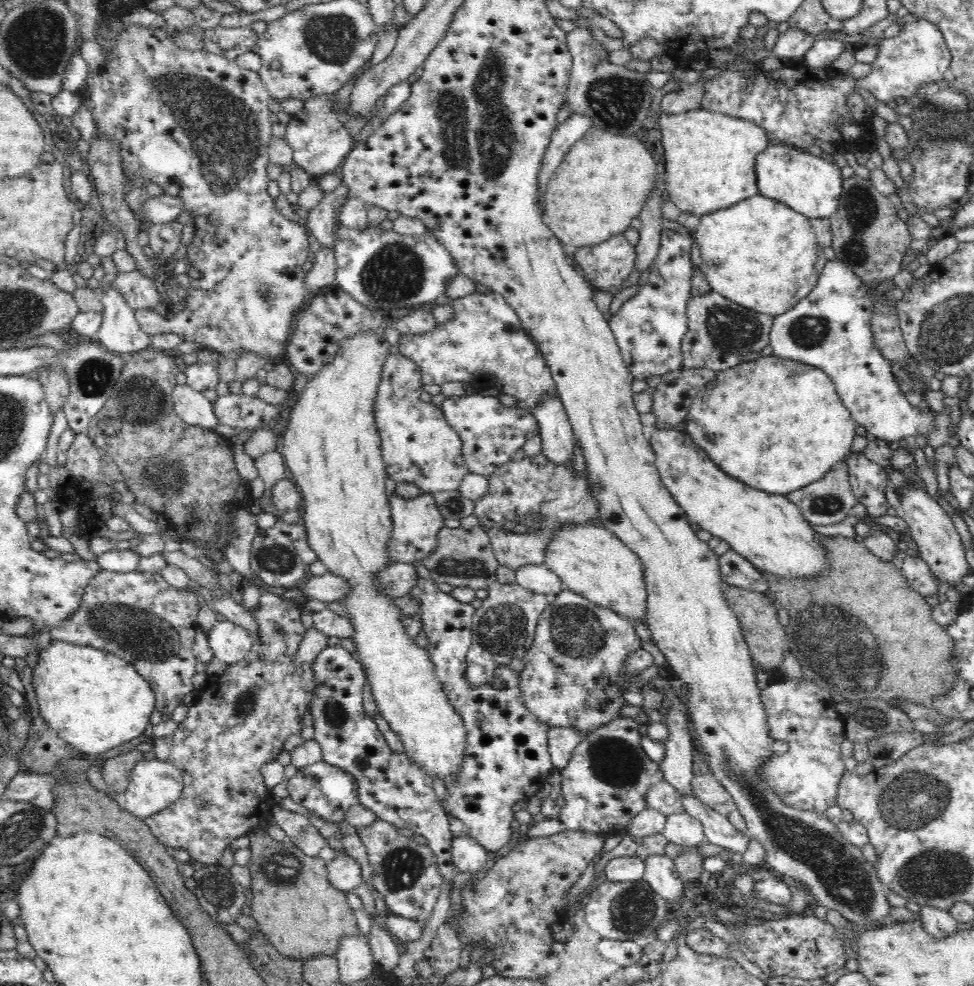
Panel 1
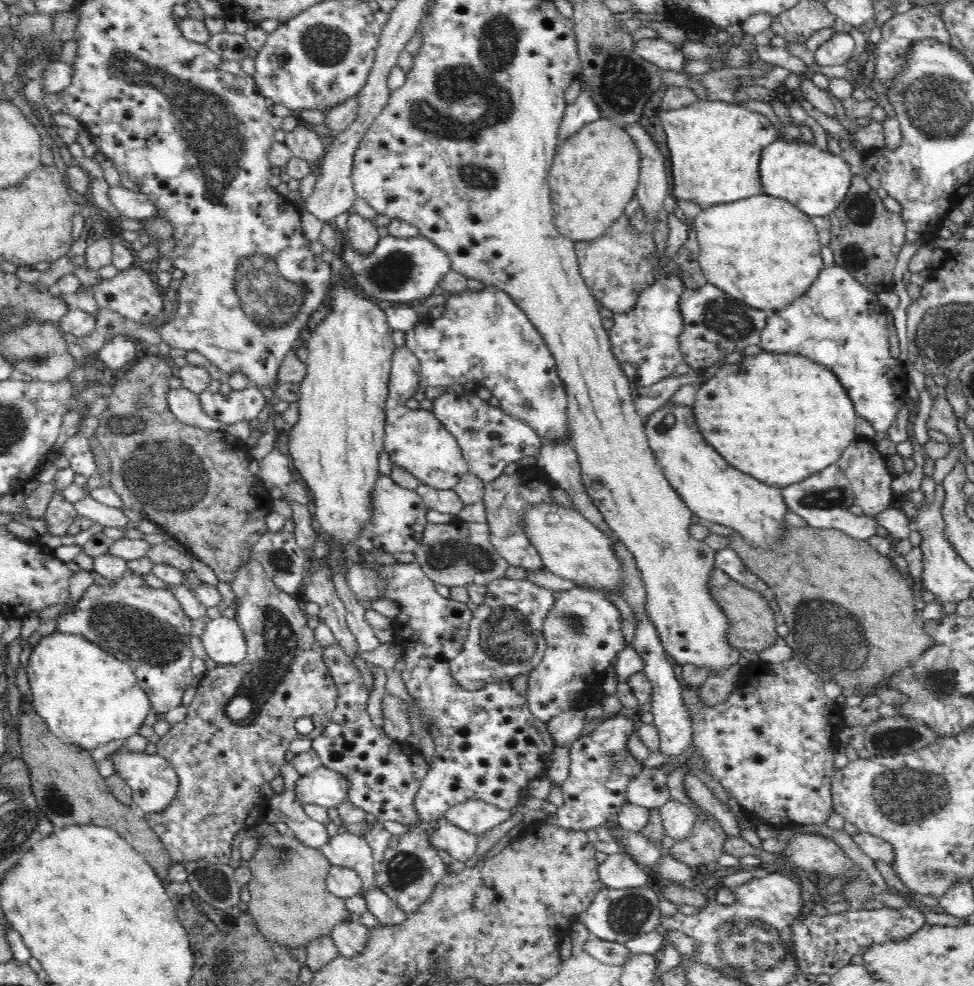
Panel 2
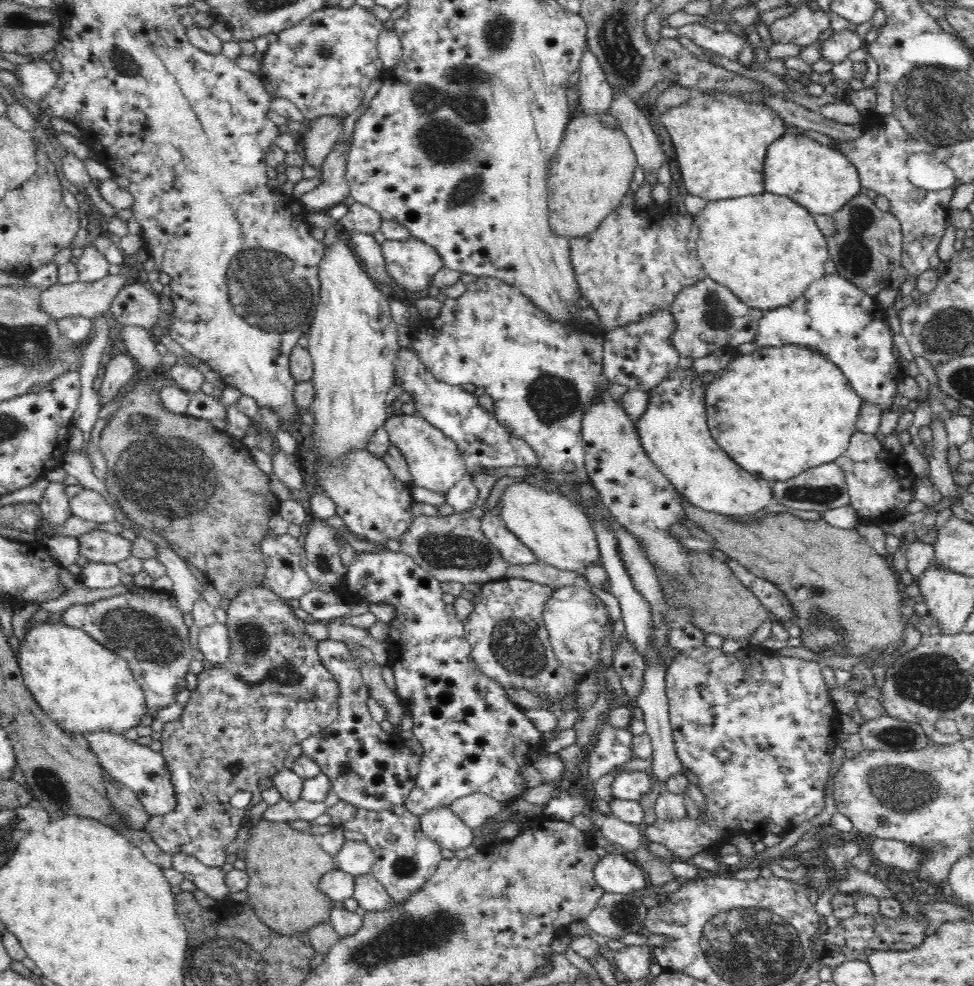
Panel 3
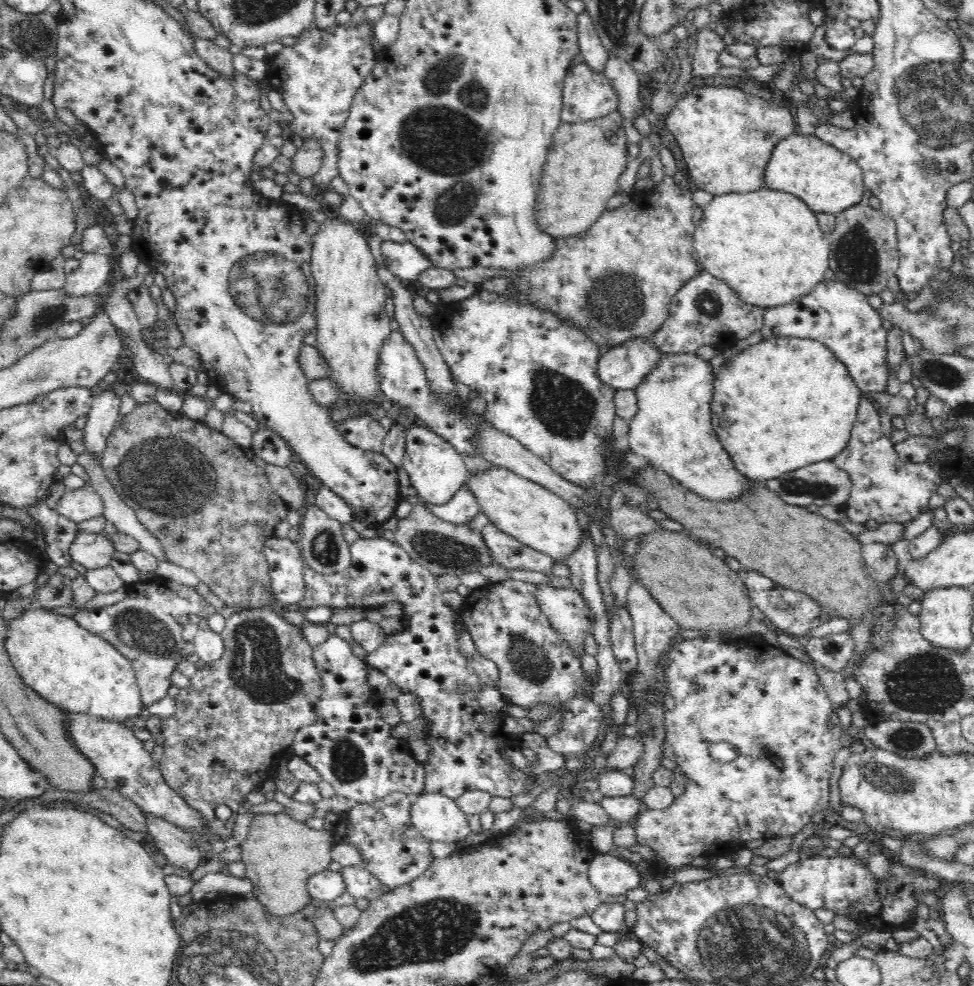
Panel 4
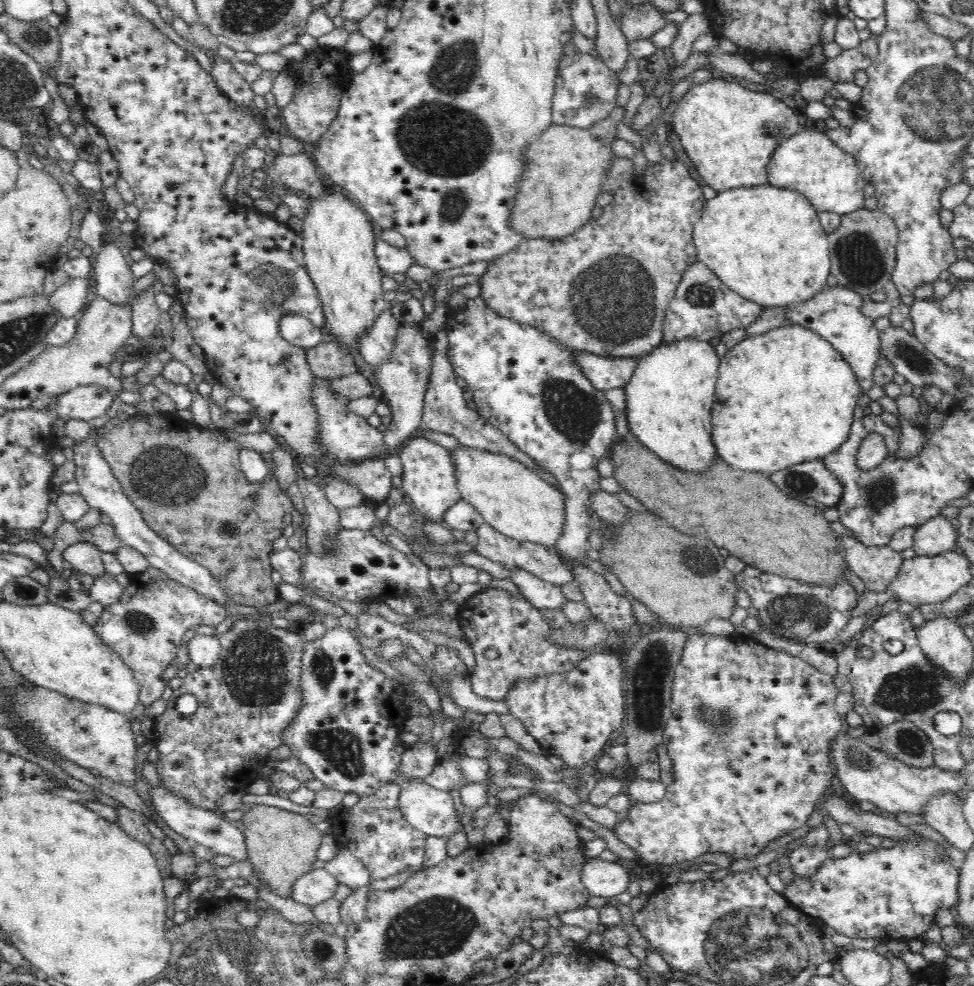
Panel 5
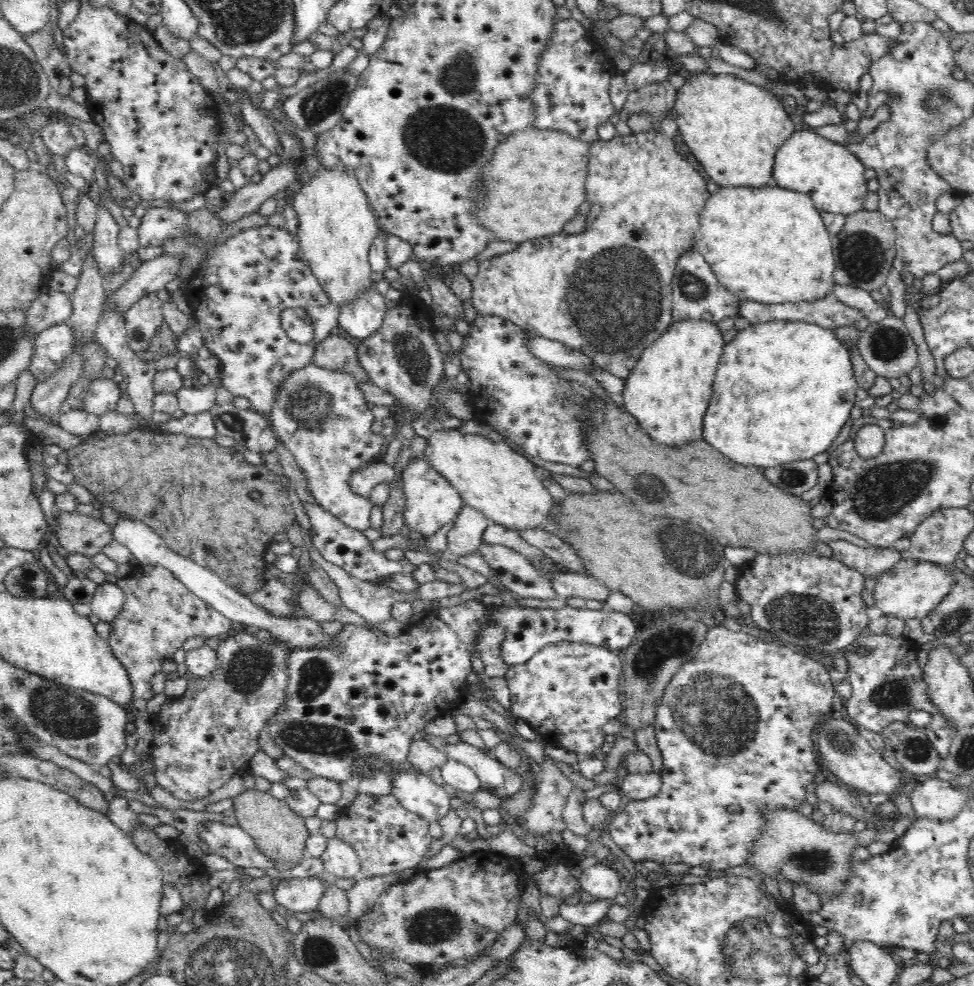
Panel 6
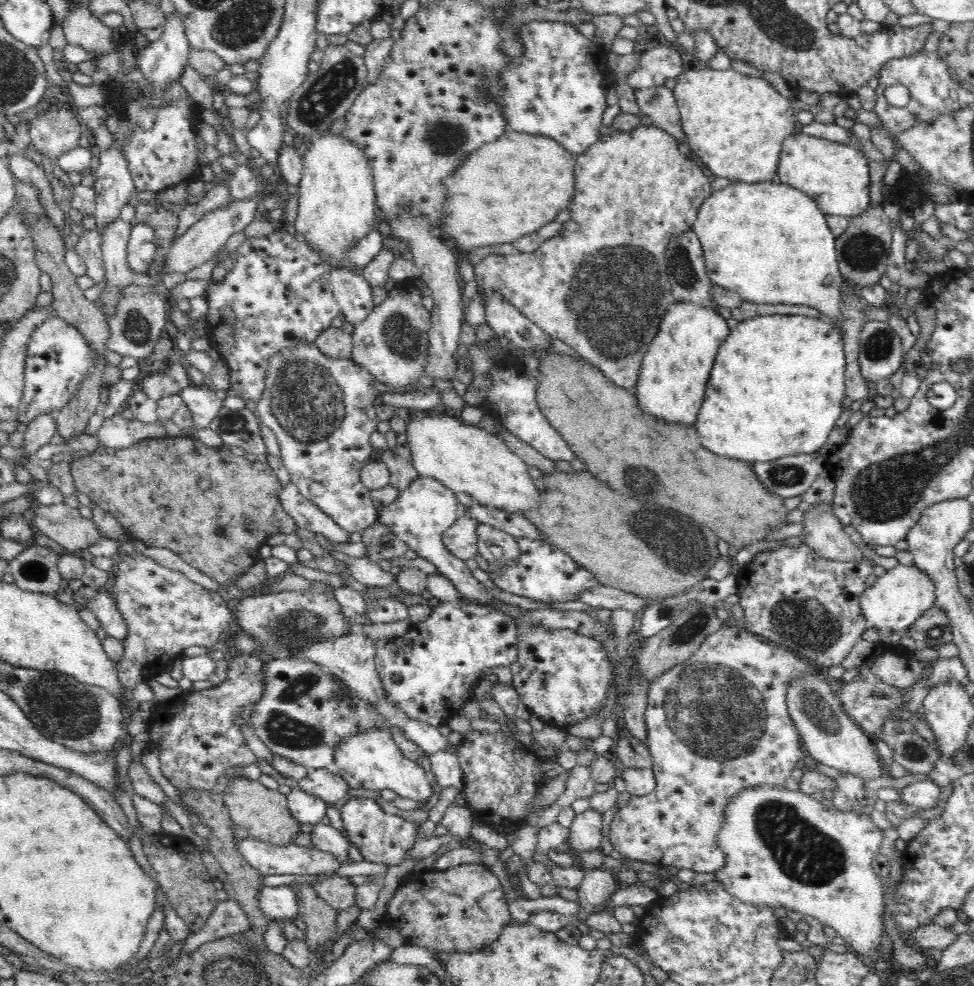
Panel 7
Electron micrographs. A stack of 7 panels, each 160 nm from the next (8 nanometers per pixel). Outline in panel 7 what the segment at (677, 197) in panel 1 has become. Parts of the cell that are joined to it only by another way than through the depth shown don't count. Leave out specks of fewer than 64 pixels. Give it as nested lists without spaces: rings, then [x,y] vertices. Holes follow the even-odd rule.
[[[696,66],[677,76],[673,88],[685,140],[699,162],[706,165],[714,176],[728,178],[732,183],[759,183],[776,181],[777,166],[784,140],[798,129],[798,120],[792,104],[766,79],[746,76],[732,69],[715,70]]]

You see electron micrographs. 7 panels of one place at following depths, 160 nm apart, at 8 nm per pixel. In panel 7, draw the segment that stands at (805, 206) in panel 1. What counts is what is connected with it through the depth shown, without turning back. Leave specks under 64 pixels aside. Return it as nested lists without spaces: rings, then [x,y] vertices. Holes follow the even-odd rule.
[[[799,130],[783,142],[776,180],[805,192],[826,214],[853,217],[869,207],[870,168],[864,153],[852,146],[808,136]]]

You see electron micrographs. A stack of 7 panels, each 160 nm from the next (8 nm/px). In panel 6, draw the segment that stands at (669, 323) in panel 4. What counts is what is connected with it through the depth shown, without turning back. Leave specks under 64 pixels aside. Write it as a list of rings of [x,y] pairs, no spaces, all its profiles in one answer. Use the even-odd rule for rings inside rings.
[[[696,250],[685,252],[684,256],[680,257],[673,274],[671,287],[673,288],[672,323],[686,319],[704,319],[710,321],[710,323],[718,324],[726,318],[736,320],[742,317],[741,304],[744,300],[735,292],[722,286],[719,280],[716,280],[716,274],[710,270],[704,256]]]

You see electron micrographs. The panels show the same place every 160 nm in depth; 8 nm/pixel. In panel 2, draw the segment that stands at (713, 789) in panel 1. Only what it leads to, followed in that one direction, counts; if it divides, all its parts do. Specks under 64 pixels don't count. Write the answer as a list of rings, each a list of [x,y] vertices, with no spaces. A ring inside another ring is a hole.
[[[688,772],[685,775],[684,786],[692,802],[695,802],[698,806],[704,808],[710,815],[713,815],[722,825],[724,832],[727,832],[727,834],[732,837],[740,837],[738,833],[740,832],[738,820],[734,812],[731,811],[728,804],[720,801],[713,793],[713,790],[702,783],[697,775]]]

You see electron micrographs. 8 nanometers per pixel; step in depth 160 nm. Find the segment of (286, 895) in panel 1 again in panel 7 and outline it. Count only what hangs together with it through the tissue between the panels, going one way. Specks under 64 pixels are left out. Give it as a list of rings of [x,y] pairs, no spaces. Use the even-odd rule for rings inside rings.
[[[246,777],[234,779],[221,788],[223,799],[235,824],[244,828],[248,836],[273,845],[289,845],[302,832],[302,824],[292,816],[286,795],[279,791],[266,788],[258,779],[250,780]]]

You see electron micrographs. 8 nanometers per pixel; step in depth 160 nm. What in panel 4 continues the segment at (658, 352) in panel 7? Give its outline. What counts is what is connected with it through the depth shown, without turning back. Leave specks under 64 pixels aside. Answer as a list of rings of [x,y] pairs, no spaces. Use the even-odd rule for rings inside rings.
[[[695,353],[666,354],[649,372],[640,386],[636,387],[637,413],[629,425],[629,450],[643,456],[649,465],[662,470],[683,488],[704,496],[706,500],[736,500],[742,498],[752,482],[744,478],[732,464],[728,452],[724,450],[716,431],[712,430],[712,411],[710,404],[714,390],[714,370],[706,360],[696,357]]]

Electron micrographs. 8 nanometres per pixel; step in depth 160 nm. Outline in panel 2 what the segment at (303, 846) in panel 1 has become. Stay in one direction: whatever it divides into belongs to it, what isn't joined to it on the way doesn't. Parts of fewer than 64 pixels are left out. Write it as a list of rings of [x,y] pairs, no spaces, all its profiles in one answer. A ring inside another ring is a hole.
[[[284,760],[280,772],[285,780],[285,789],[266,800],[266,821],[273,825],[277,822],[286,823],[291,830],[291,835],[300,839],[304,846],[320,849],[331,838],[328,837],[326,827],[322,823],[309,818],[302,808],[303,802],[296,797],[294,788],[301,774],[287,760]]]

